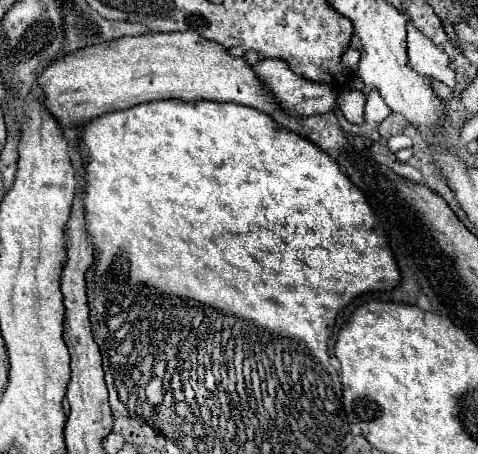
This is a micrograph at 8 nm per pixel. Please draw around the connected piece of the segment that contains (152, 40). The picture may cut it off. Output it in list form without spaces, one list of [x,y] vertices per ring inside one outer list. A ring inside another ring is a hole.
[[[194,31],[150,33],[98,43],[56,59],[36,83],[46,93],[46,109],[60,121],[62,129],[154,99],[232,101],[268,113],[276,121],[284,117],[274,97],[242,57],[232,57],[222,45],[202,39]]]

